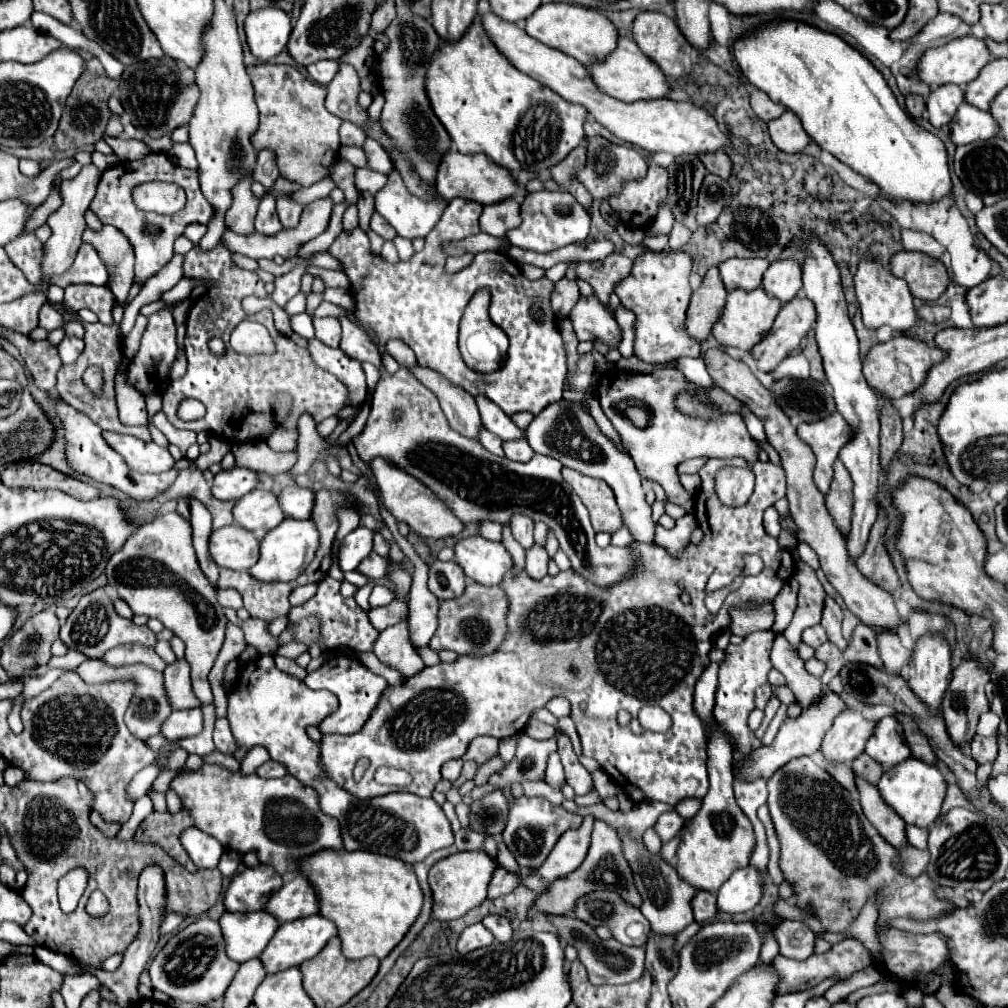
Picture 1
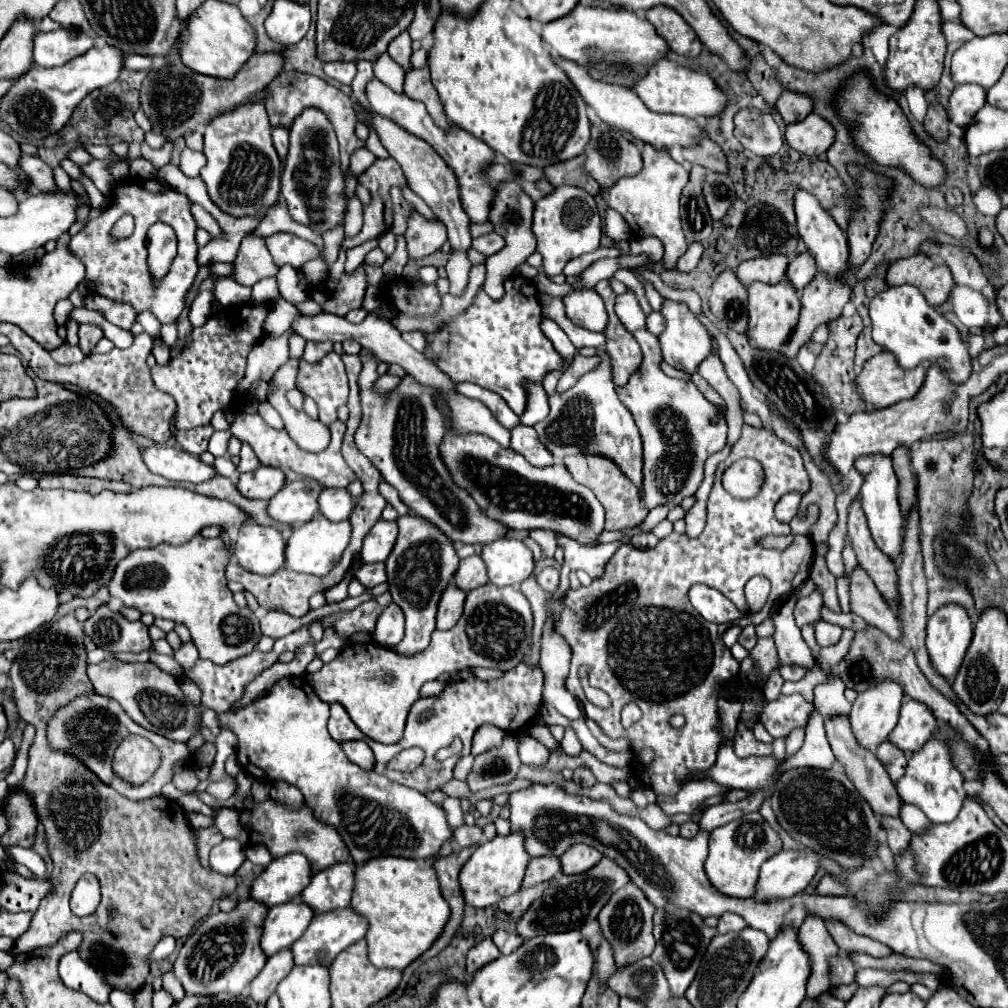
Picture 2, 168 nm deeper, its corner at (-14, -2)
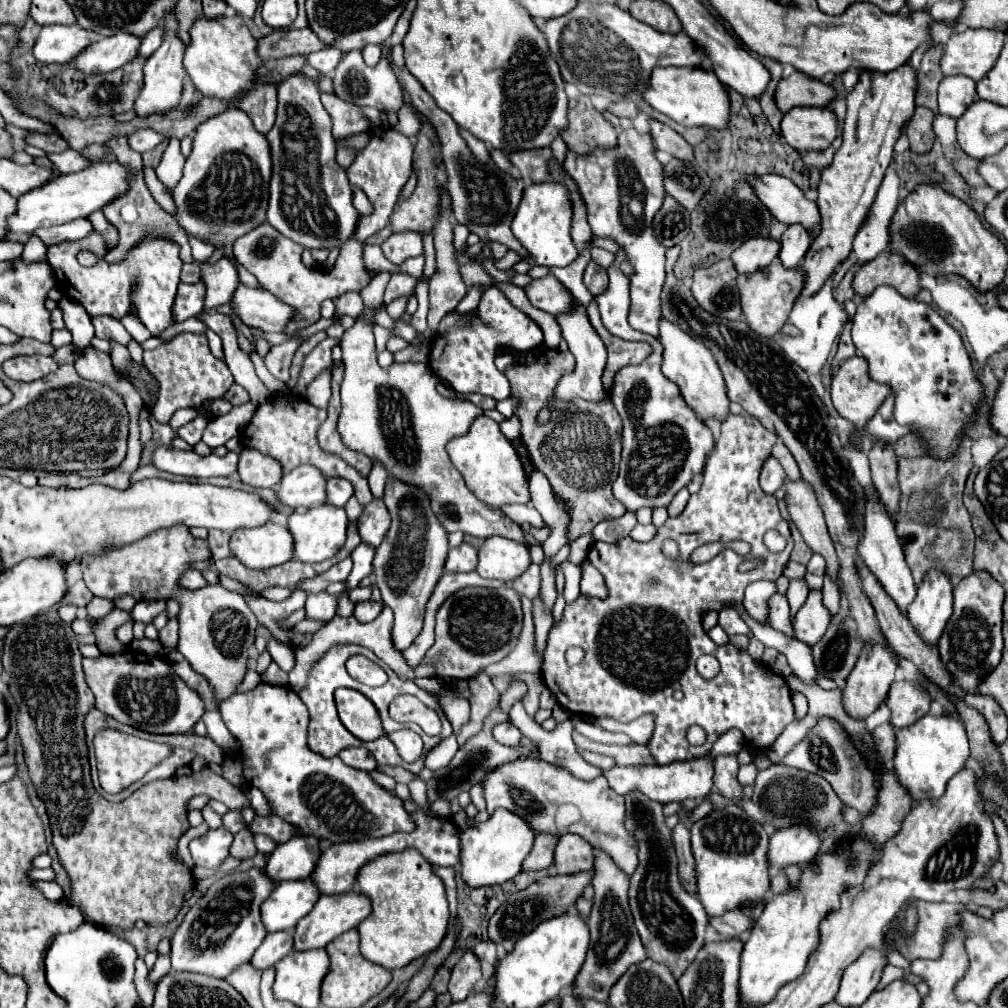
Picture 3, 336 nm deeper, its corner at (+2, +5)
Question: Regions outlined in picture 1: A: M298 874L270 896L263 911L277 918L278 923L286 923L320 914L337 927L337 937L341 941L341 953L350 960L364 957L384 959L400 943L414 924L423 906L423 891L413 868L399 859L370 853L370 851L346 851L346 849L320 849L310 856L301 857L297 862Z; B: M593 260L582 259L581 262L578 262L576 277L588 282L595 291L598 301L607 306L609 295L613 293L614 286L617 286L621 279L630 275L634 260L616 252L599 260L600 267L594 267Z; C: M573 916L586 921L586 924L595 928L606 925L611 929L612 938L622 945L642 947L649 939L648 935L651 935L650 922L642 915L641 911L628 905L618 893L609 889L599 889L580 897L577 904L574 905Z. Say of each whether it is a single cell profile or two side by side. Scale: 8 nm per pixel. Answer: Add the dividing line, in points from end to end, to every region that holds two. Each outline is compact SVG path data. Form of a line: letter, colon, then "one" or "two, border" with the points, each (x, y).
A: two, border (298, 873), (313, 888), (317, 896), (319, 913)
B: one
C: one

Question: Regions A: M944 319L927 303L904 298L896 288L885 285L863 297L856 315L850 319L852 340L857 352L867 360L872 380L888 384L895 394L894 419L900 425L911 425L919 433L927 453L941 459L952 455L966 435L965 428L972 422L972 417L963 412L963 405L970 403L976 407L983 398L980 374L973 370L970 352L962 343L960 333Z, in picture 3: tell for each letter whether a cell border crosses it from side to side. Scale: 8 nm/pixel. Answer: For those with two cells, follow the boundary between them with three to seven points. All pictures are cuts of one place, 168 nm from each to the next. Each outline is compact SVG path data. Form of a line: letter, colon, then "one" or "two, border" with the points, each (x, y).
A: one

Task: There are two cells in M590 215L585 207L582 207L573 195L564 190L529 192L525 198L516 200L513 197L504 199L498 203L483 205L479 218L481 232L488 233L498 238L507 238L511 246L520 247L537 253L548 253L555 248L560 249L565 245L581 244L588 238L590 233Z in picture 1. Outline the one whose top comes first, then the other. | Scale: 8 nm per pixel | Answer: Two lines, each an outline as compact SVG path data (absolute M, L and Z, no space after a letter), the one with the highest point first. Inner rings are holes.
M564 190L529 192L525 198L520 199L520 212L520 226L505 234L511 246L548 253L565 245L581 244L590 233L591 218L588 210Z
M509 197L498 203L483 205L479 218L481 232L498 238L505 238L509 230L520 226L520 200Z

